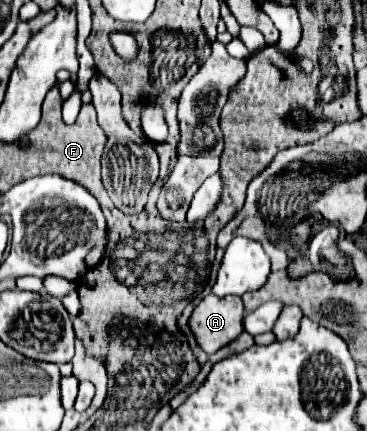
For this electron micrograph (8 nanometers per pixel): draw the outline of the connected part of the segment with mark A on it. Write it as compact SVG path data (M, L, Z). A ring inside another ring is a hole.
M209 294L197 304L189 326L207 354L215 354L243 332L243 300L239 296L219 298Z

